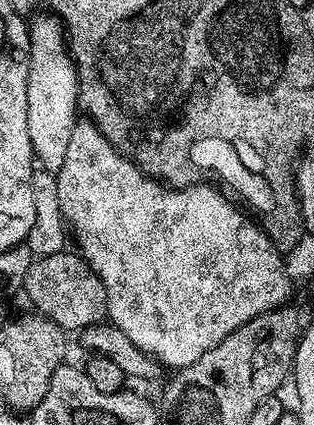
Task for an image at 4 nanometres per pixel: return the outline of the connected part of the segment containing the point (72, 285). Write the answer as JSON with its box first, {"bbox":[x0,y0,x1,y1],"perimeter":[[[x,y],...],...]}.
{"bbox":[24,250,108,332],"perimeter":[[[65,250],[58,254],[39,257],[27,272],[24,294],[39,315],[50,318],[67,332],[79,332],[107,319],[108,298],[102,280],[77,251]]]}

